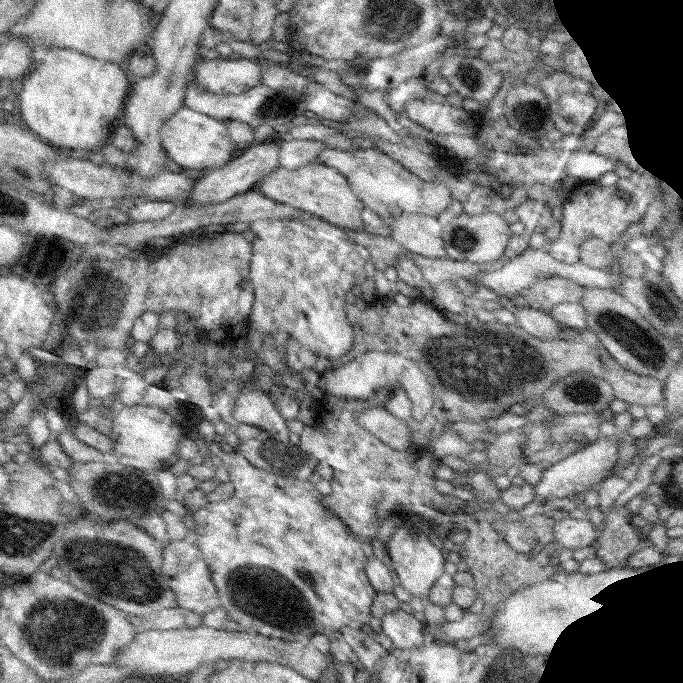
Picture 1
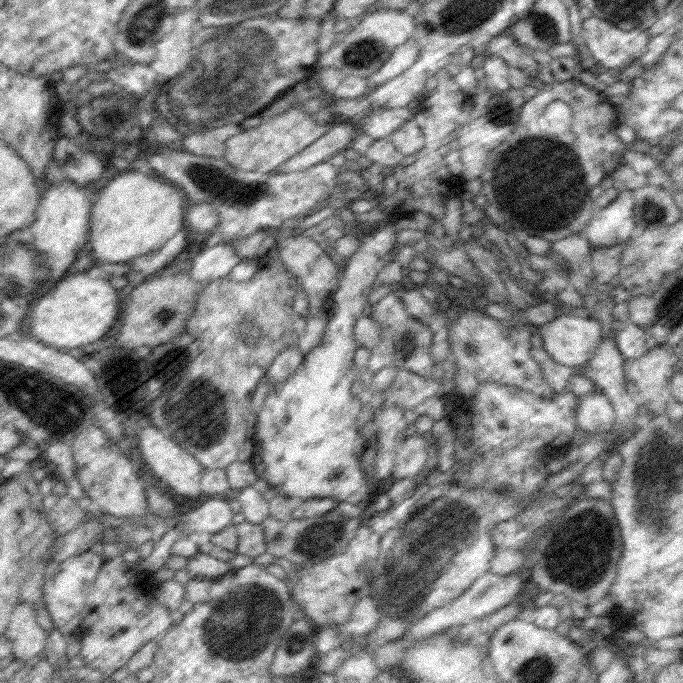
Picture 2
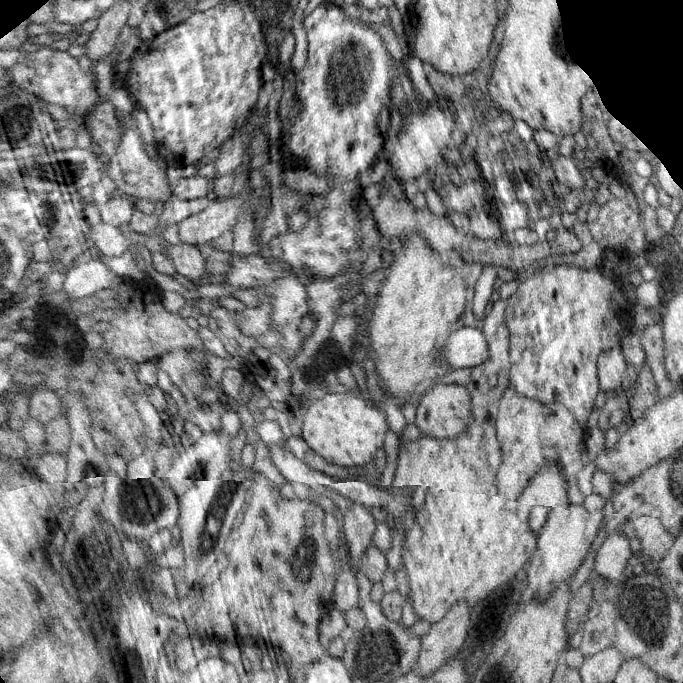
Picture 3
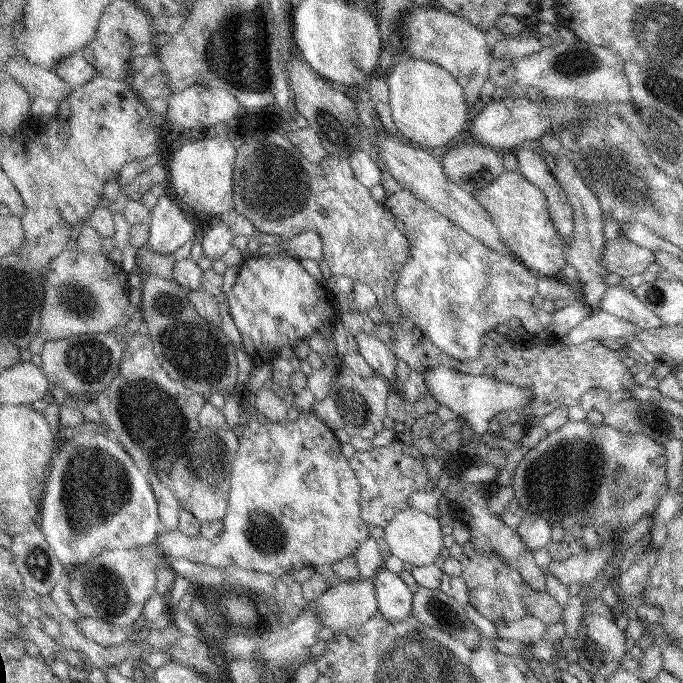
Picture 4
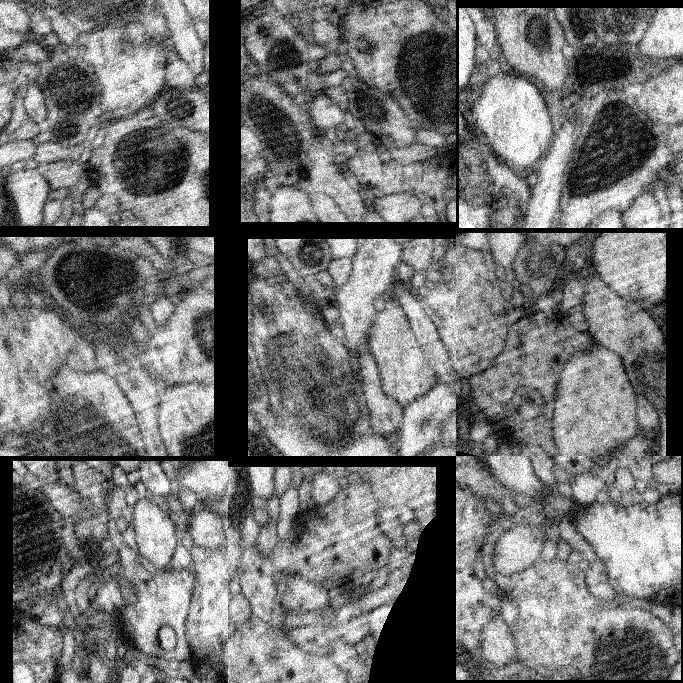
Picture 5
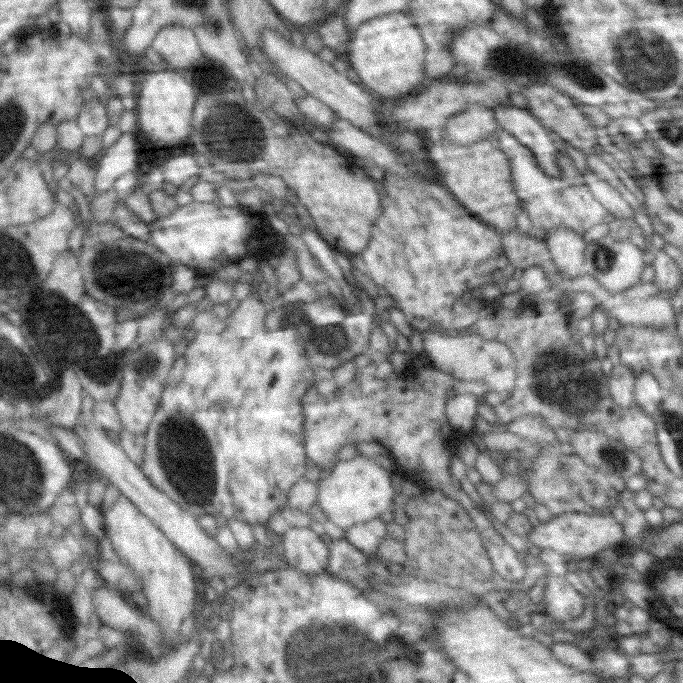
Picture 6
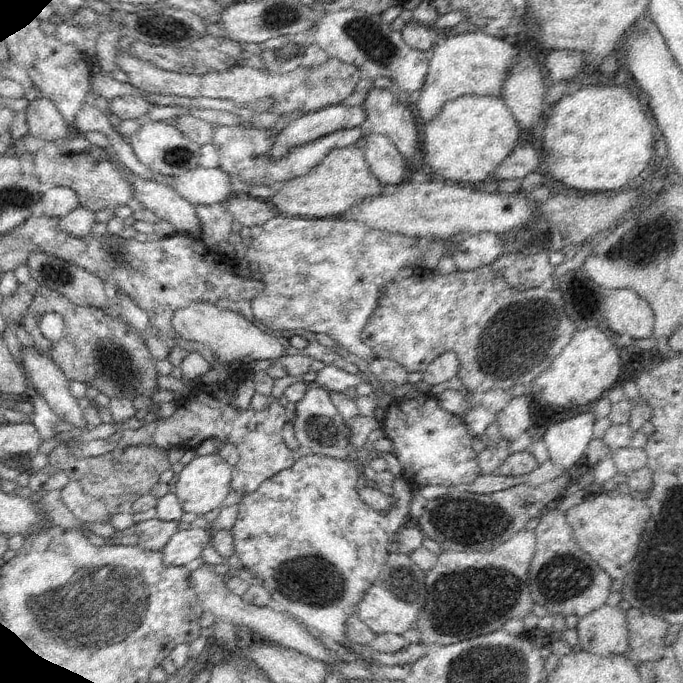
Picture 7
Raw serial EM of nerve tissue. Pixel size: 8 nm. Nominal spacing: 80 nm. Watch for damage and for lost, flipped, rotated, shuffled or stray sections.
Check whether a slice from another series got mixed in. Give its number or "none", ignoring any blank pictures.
3

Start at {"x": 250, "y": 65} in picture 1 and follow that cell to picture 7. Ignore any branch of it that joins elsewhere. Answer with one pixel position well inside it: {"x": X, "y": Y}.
{"x": 472, "y": 62}

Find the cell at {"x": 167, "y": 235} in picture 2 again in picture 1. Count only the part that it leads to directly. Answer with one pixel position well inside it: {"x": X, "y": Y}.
{"x": 197, "y": 139}

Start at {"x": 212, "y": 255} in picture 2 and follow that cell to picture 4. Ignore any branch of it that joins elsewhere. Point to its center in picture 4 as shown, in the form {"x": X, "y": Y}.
{"x": 367, "y": 169}

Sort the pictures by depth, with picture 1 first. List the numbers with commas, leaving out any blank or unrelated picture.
1, 6, 7, 4, 5, 2

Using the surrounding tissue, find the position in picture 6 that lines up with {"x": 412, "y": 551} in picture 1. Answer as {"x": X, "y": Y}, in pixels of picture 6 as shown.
{"x": 363, "y": 480}

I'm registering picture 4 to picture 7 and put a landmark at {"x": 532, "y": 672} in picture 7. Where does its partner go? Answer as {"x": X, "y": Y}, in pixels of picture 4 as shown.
{"x": 60, "y": 450}

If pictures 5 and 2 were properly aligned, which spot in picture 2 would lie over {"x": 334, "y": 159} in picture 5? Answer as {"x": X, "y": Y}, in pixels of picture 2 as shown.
{"x": 449, "y": 70}

